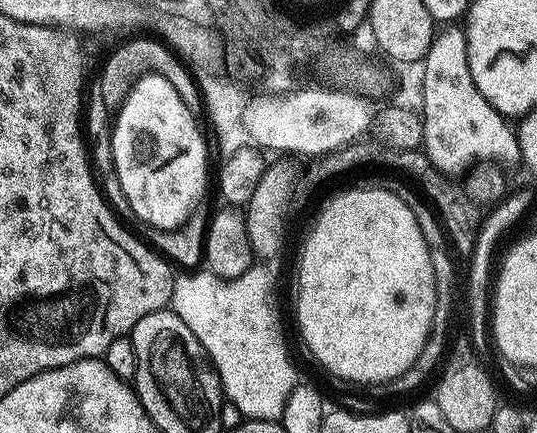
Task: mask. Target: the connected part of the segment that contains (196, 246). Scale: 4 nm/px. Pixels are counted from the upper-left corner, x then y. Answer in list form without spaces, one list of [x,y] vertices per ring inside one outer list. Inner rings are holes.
[[[97,82],[91,83],[84,96],[84,140],[88,145],[88,156],[92,161],[92,168],[96,173],[96,179],[101,187],[102,194],[106,198],[106,203],[114,209],[114,215],[127,228],[137,233],[155,252],[165,256],[171,265],[182,270],[197,269],[203,263],[206,251],[208,212],[205,212],[205,207],[199,206],[195,208],[192,215],[183,222],[181,228],[151,228],[150,225],[143,222],[136,214],[136,210],[132,210],[132,206],[120,186],[120,178],[114,169],[111,131],[112,109],[104,106],[104,97],[100,94],[100,86]]]

